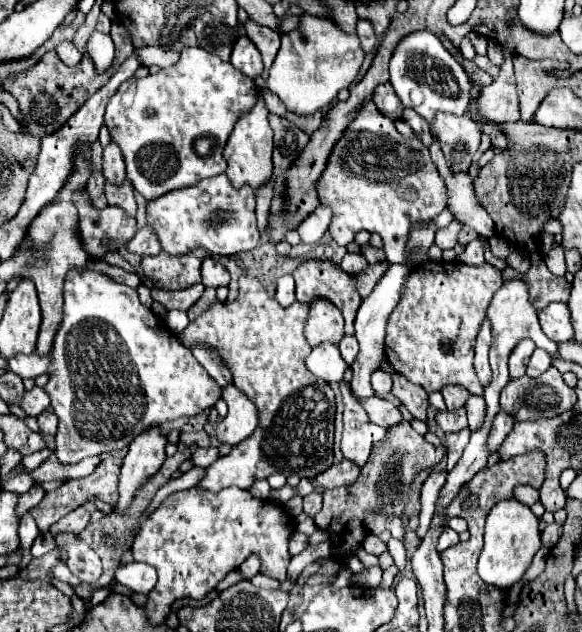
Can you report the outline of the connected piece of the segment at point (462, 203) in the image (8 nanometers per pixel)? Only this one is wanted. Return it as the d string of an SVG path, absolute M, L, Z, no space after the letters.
M436 137L432 139L430 155L432 155L432 161L438 167L440 175L446 181L446 187L448 187L448 209L454 213L454 217L460 219L464 225L474 227L480 235L492 237L494 235L494 223L492 223L490 215L476 203L474 187L472 187L472 181L470 181L468 173L452 175L452 171L448 171L444 153L440 149L440 141Z

